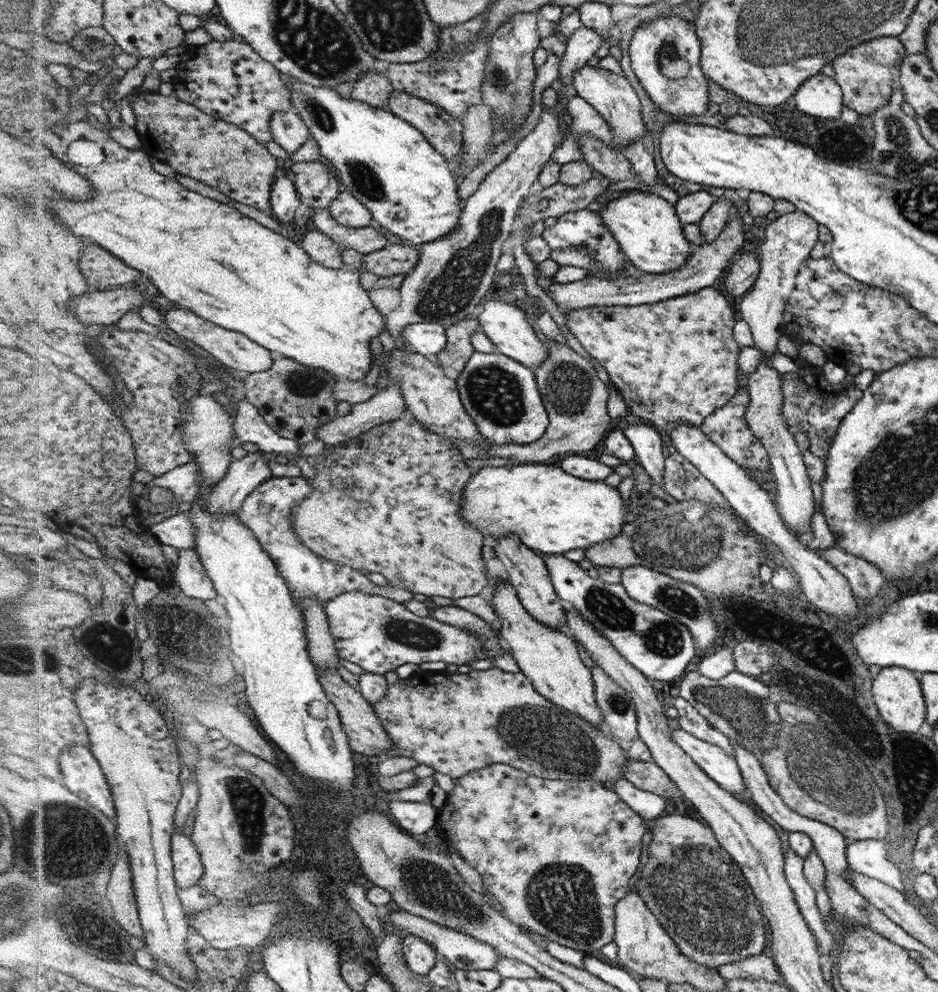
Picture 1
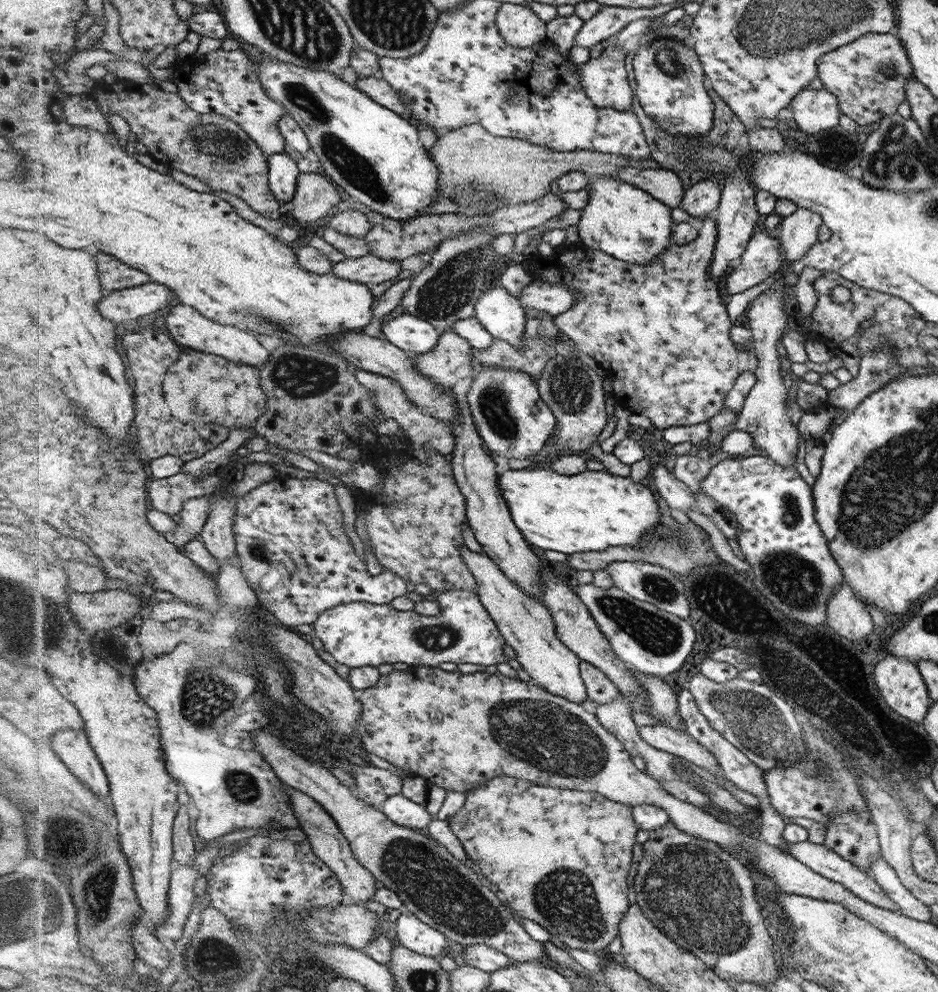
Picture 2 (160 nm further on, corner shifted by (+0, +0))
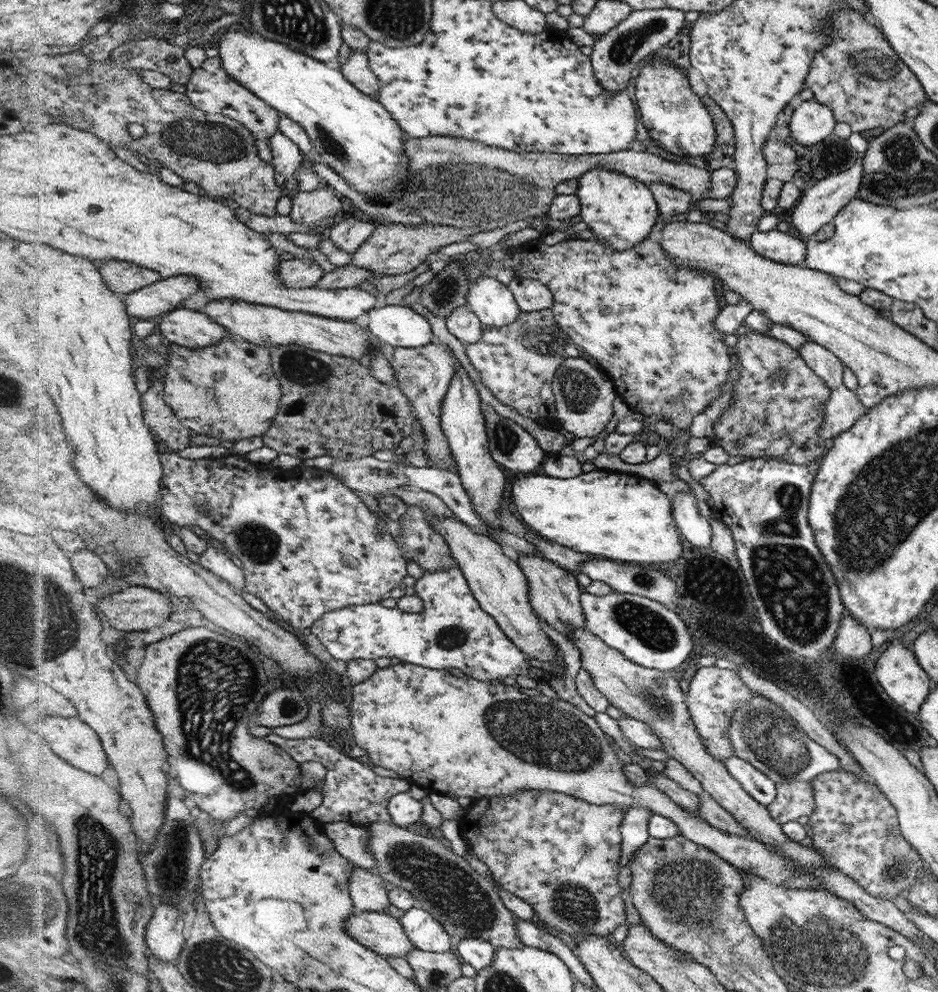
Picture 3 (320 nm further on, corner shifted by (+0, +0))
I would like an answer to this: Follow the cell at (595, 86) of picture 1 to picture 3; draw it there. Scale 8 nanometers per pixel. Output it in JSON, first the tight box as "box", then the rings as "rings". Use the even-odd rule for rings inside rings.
{"box":[592,10,684,95],"rings":[[[633,10],[621,23],[606,31],[592,47],[592,64],[594,75],[602,88],[611,95],[626,89],[632,71],[642,60],[650,60],[657,50],[666,46],[684,28],[684,15],[682,10]]]}

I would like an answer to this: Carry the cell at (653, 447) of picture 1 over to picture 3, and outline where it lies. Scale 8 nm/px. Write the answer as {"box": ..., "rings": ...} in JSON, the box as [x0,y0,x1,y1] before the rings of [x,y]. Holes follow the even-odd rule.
{"box":[673,492,712,548],"rings":[[[679,492],[673,498],[674,518],[684,538],[698,548],[709,548],[712,527],[709,519],[700,514],[694,492]]]}

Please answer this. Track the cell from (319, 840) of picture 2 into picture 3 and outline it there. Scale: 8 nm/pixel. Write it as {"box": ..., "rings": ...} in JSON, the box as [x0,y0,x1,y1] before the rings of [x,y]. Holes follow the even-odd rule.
{"box":[349,866,390,912],"rings":[[[353,866],[349,878],[349,891],[352,893],[354,907],[360,911],[384,912],[390,906],[385,880],[370,870]]]}

